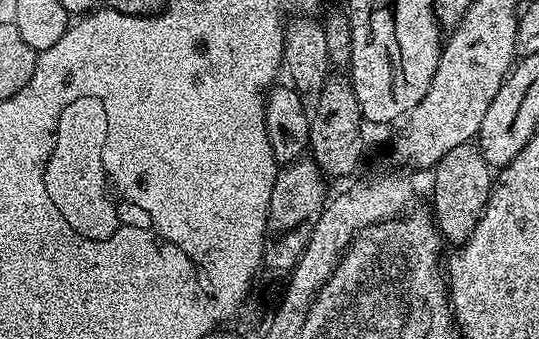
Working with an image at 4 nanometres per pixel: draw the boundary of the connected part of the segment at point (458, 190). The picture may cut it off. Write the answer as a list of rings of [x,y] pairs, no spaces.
[[[474,142],[455,146],[434,165],[432,175],[434,175],[432,212],[436,217],[439,233],[447,241],[464,242],[472,234],[472,230],[476,230],[478,220],[482,217],[482,211],[486,209],[490,197],[492,169],[490,163],[486,161],[486,153]]]

